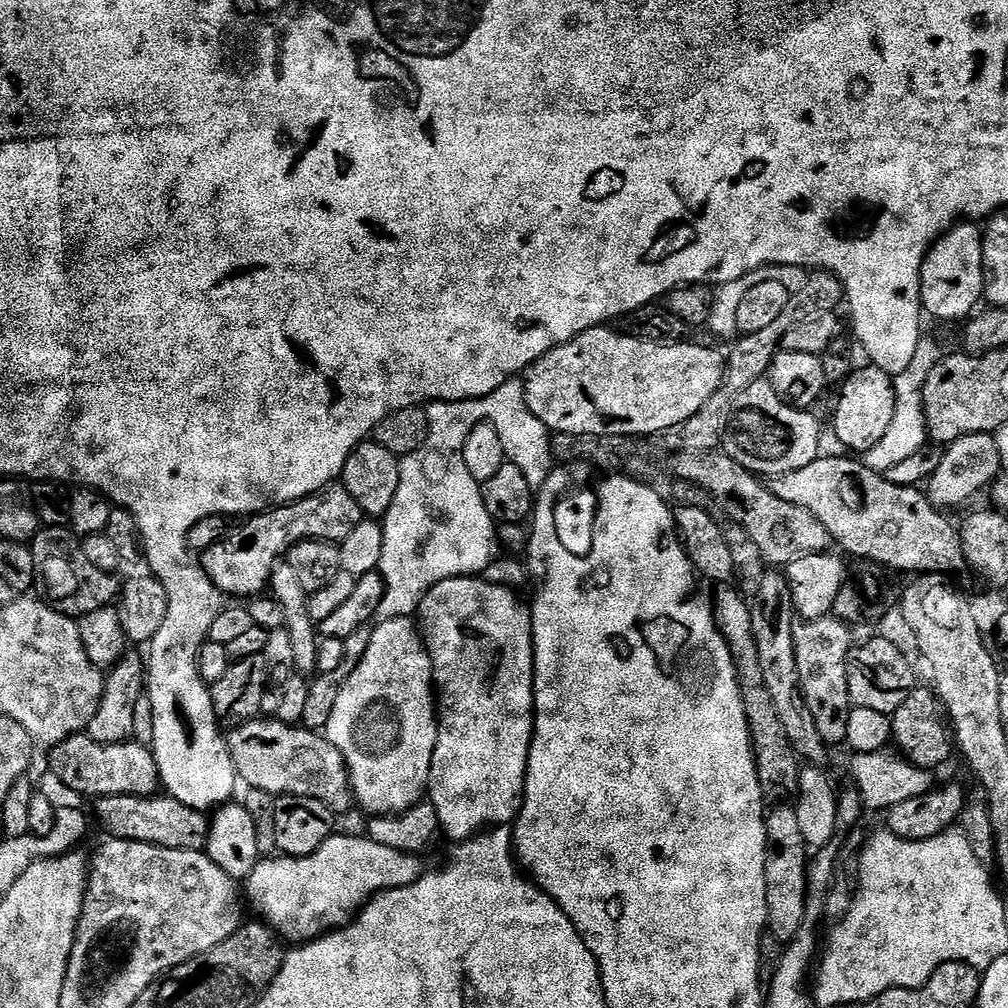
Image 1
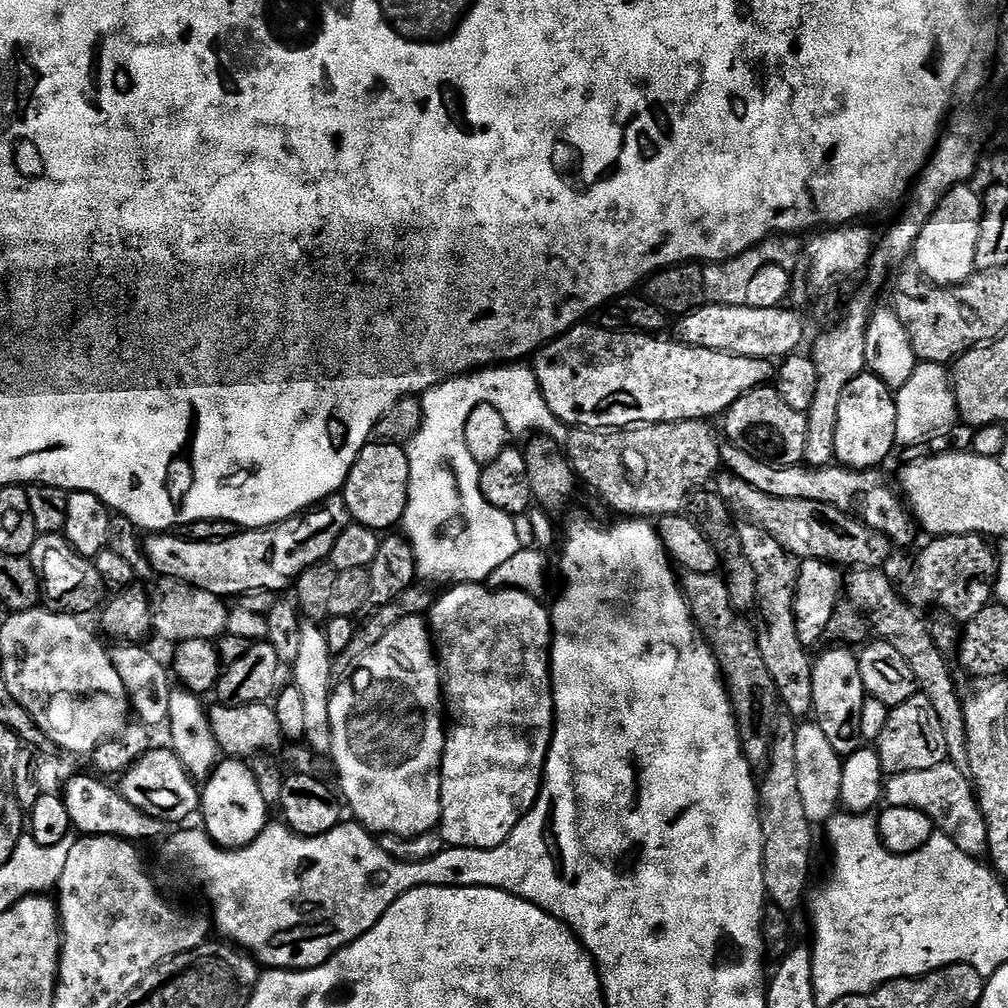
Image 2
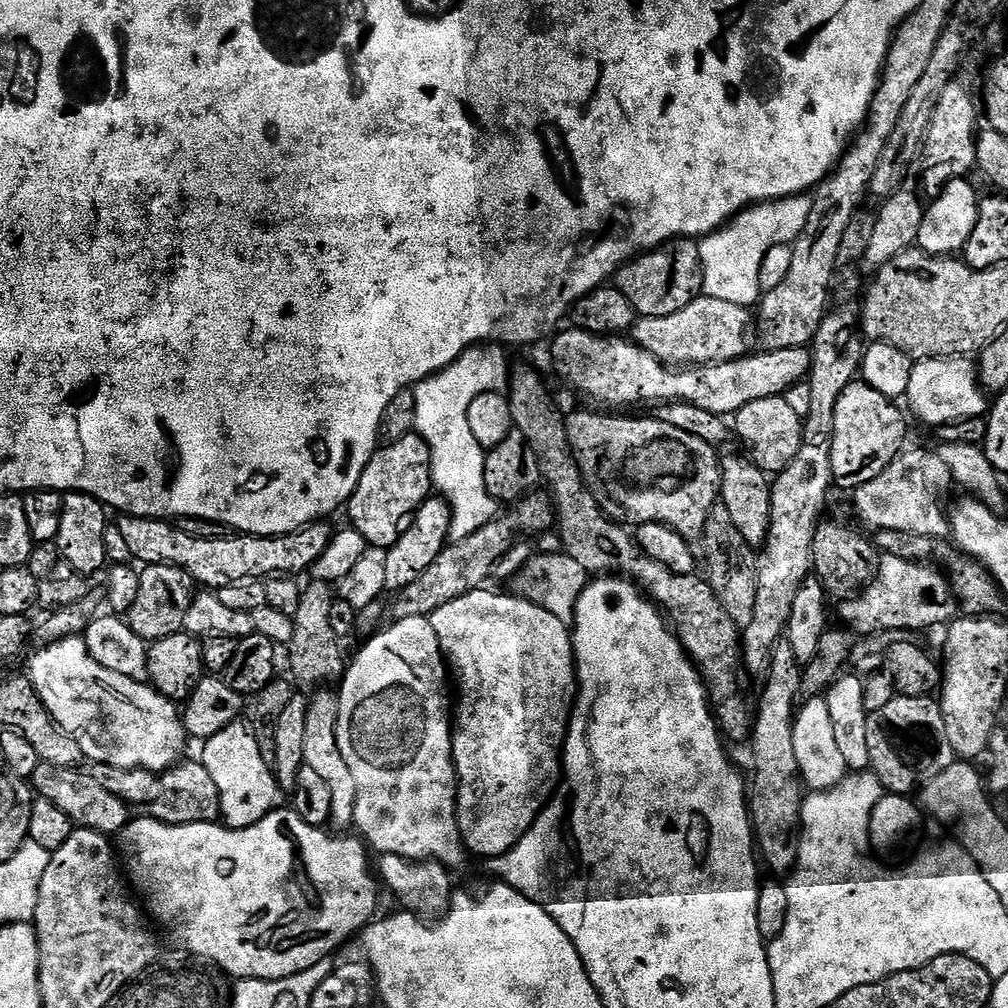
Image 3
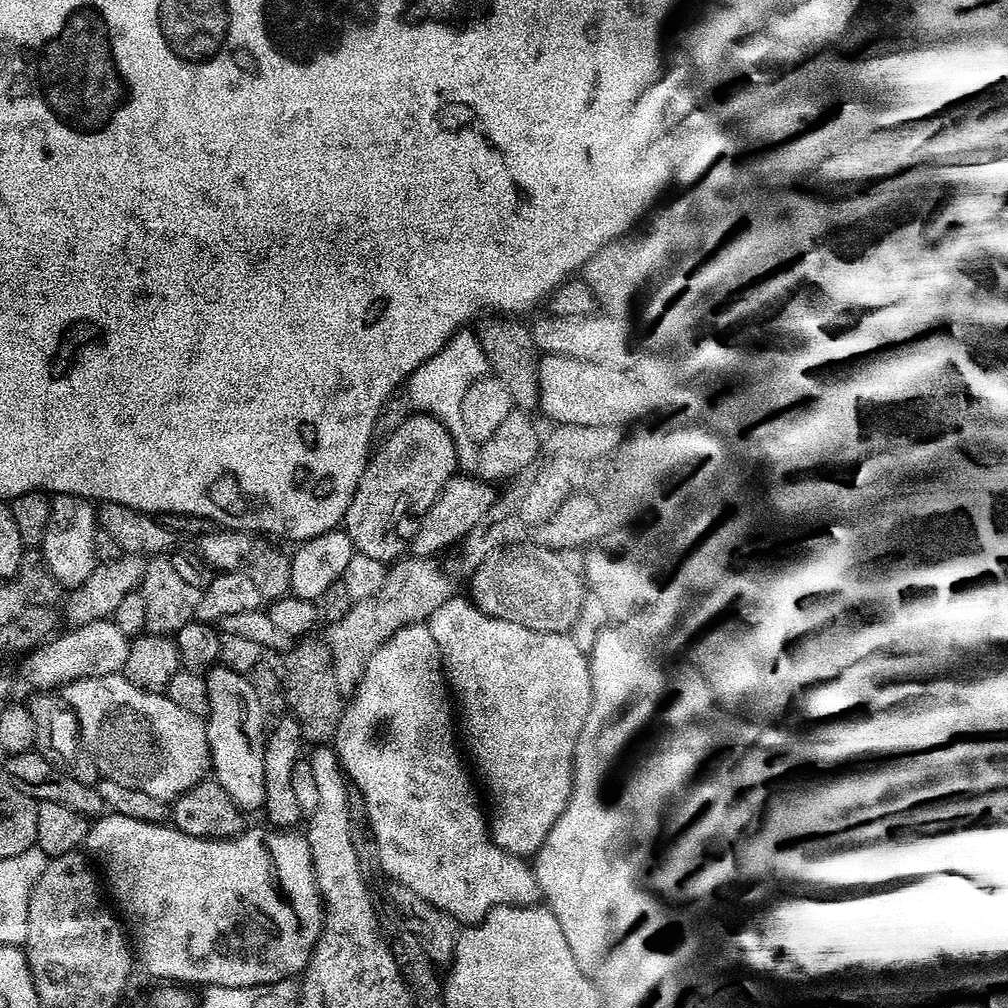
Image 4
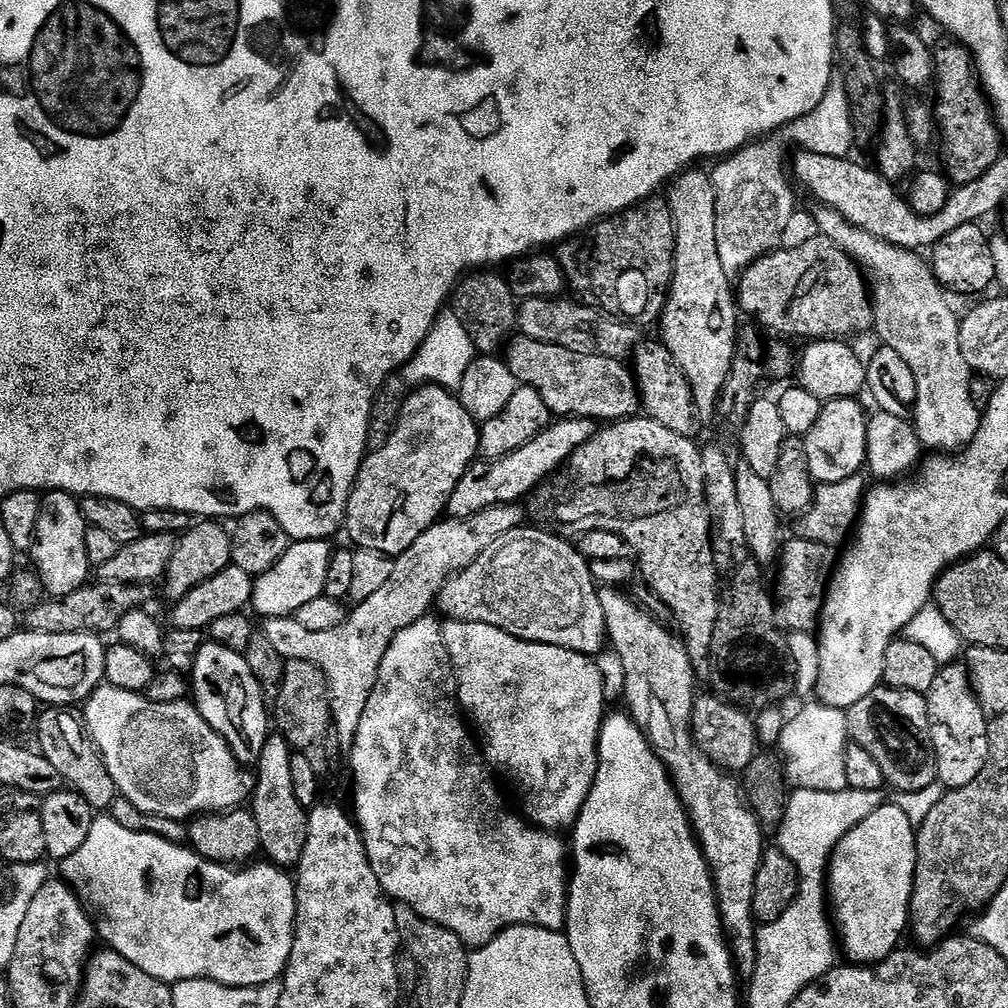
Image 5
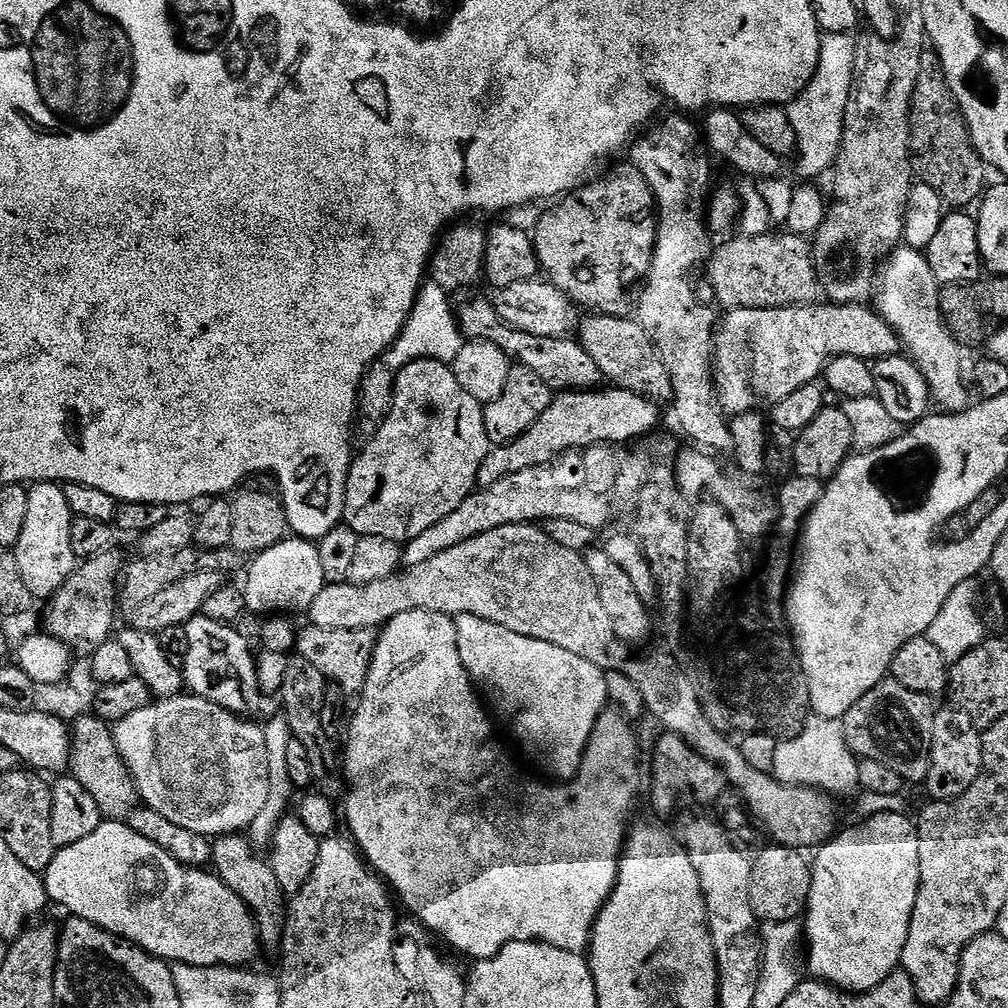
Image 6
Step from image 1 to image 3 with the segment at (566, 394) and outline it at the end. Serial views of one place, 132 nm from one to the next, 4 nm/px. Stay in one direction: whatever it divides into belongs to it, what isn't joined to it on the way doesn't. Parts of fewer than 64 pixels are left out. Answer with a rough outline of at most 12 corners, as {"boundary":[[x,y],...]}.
{"boundary":[[569,327],[556,372],[604,410],[693,404],[728,418],[788,394],[808,348],[673,370]]}

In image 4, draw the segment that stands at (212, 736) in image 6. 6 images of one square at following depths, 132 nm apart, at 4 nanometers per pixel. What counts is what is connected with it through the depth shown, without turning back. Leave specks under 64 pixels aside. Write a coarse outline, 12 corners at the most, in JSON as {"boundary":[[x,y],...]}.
{"boundary":[[120,674],[62,695],[103,779],[175,802],[205,721]]}

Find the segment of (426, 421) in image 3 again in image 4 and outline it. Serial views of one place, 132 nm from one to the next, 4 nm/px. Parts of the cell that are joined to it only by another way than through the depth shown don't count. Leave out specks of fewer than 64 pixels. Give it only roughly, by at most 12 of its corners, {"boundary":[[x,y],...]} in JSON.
{"boundary":[[461,330],[408,379],[417,413],[462,422],[462,398],[485,379],[475,331]]}

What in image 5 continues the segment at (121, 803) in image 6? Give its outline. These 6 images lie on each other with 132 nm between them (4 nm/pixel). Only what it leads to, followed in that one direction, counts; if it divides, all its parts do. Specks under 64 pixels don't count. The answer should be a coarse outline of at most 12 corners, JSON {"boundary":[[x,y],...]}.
{"boundary":[[39,713],[38,750],[94,810],[118,798],[81,717]]}

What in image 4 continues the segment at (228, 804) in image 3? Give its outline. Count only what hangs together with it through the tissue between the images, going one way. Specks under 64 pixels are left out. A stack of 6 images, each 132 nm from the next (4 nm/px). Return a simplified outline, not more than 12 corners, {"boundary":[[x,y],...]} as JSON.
{"boundary":[[207,673],[214,778],[246,814],[266,798],[266,714],[248,676]]}

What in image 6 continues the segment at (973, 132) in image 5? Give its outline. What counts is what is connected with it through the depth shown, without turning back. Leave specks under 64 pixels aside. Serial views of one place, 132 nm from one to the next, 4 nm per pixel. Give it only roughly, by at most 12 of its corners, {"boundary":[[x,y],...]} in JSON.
{"boundary":[[922,54],[912,167],[945,205],[986,191],[986,165],[944,77]]}

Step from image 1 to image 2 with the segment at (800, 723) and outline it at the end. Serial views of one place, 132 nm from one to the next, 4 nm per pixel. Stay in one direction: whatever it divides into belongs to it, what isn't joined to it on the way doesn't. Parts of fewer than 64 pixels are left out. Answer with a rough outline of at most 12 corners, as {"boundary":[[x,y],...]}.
{"boundary":[[739,525],[758,578],[762,662],[792,718],[813,715],[813,657],[795,626],[797,561]]}

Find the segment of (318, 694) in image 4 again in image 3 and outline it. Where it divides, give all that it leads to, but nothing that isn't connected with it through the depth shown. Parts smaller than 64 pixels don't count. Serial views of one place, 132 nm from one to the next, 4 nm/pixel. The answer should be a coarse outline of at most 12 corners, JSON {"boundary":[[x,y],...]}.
{"boundary":[[333,589],[301,591],[286,645],[295,683],[335,685],[346,671],[330,626]]}

